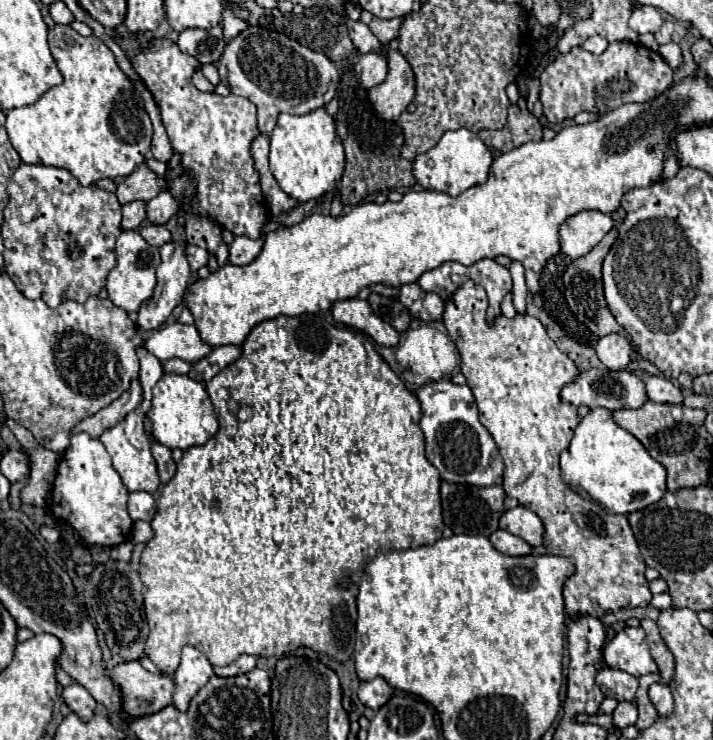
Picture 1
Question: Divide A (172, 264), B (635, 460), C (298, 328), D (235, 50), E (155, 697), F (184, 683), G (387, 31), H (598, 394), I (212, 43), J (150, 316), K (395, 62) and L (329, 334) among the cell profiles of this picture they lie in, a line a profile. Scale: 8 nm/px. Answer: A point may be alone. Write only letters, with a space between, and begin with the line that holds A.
A J
B
C L
D
E
F
G
H
I
K

